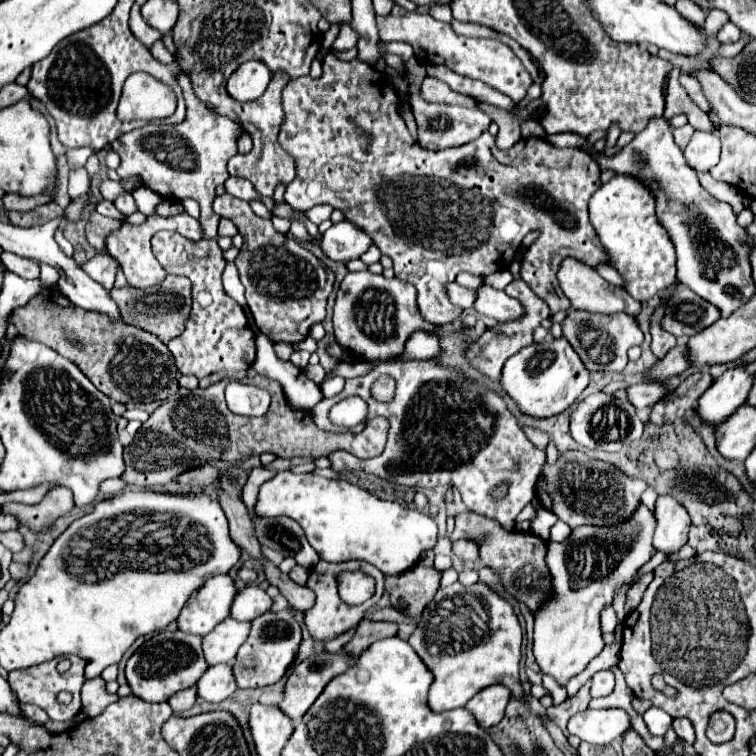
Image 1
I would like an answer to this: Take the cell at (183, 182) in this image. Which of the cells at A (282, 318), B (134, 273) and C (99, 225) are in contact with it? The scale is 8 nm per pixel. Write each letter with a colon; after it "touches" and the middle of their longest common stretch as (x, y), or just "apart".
A: touches (213, 209)
B: touches (200, 228)
C: apart

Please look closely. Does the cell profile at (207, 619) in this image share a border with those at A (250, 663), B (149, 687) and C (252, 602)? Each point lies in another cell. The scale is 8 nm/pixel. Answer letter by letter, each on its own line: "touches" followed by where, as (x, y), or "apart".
A: apart
B: touches (189, 633)
C: touches (232, 602)

